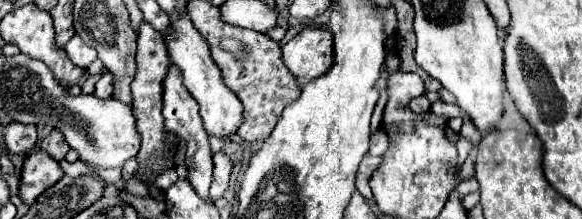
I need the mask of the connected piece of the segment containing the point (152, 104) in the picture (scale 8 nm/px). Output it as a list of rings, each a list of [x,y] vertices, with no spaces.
[[[143,22],[139,28],[135,60],[137,60],[137,74],[131,82],[131,98],[133,98],[135,126],[137,126],[137,132],[141,134],[141,150],[139,150],[137,158],[139,158],[139,166],[143,166],[145,160],[149,156],[153,156],[153,152],[157,152],[157,144],[161,144],[161,132],[165,132],[163,116],[161,116],[161,80],[165,78],[165,72],[169,66],[165,40],[147,22]]]

